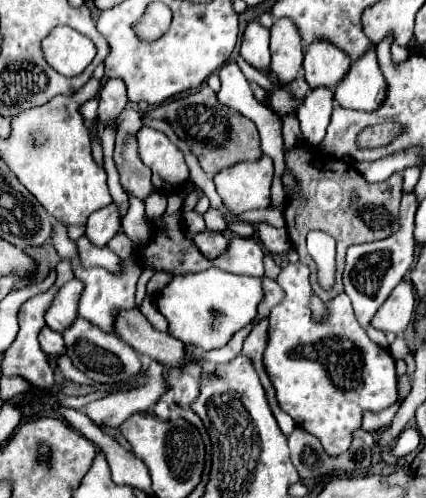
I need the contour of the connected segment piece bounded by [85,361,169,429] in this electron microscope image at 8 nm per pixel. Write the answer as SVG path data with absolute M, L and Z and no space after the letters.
M157 361L149 363L147 379L139 389L133 389L129 393L115 393L105 399L93 401L87 405L87 417L97 427L119 427L129 415L149 411L155 401L165 395L167 381L163 379L163 365Z

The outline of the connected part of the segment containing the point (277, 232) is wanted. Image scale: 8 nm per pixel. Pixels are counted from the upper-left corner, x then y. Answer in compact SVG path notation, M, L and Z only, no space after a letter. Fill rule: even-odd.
M261 221L261 223L257 223L257 233L259 233L261 243L273 257L279 257L279 255L283 255L283 251L291 249L285 229L277 229L277 227Z

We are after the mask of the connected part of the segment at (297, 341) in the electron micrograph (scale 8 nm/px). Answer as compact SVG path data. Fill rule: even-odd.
M289 263L287 267L283 267L283 271L281 271L279 277L277 277L277 283L279 283L281 289L285 291L285 297L283 297L283 301L281 301L277 307L271 309L271 315L269 315L269 345L267 345L267 349L265 349L265 367L267 367L267 373L269 373L271 381L273 381L273 385L275 385L277 401L279 401L281 409L287 411L287 413L297 421L299 427L303 427L303 429L309 431L311 435L317 435L317 437L319 437L319 441L323 443L323 447L325 447L325 451L327 451L329 455L341 455L341 453L345 453L345 451L349 449L349 445L351 445L351 433L361 425L361 413L363 413L365 409L369 409L369 411L381 411L381 409L387 409L387 407L393 405L393 397L397 395L395 359L391 357L391 353L389 353L387 349L375 345L375 343L367 337L367 333L365 333L365 331L361 329L361 325L357 323L357 319L355 319L355 315L353 315L353 309L351 309L351 303L349 303L349 297L347 297L345 293L341 293L341 295L337 295L335 299L331 299L331 301L325 303L325 305L327 305L327 317L325 317L323 321L319 321L319 319L315 319L315 317L311 315L309 301L311 301L311 295L313 295L313 287L311 287L311 283L309 283L309 267L305 267L303 263L295 263L295 265Z

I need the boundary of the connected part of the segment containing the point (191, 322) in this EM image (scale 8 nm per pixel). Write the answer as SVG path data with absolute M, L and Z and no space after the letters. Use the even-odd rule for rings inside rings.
M211 267L201 273L173 277L173 281L157 295L157 309L167 317L169 333L173 337L209 351L227 345L233 333L255 317L261 299L263 289L259 277L233 275Z

